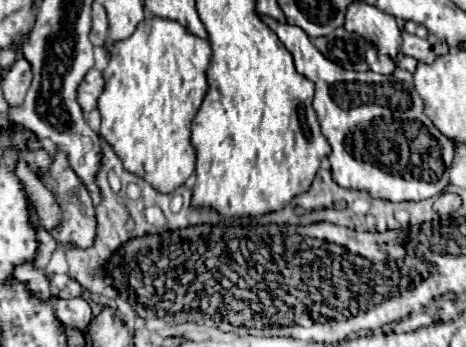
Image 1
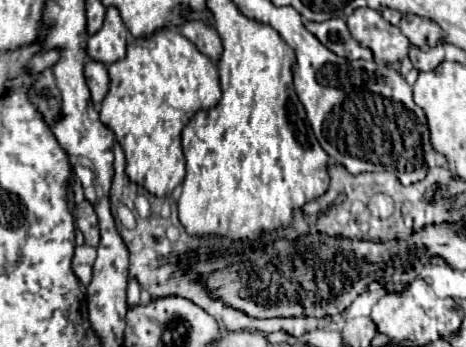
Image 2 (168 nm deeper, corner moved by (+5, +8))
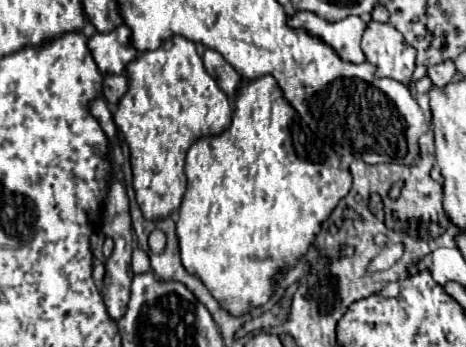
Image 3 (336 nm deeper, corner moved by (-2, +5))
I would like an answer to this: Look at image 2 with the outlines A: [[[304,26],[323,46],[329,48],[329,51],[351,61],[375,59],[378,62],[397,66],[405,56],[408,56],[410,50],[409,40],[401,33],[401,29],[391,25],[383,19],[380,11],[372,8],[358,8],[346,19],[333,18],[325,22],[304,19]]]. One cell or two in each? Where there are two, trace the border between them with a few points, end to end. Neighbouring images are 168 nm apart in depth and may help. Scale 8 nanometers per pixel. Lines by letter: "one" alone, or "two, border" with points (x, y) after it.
A: two, border (346, 19), (345, 23), (350, 35), (366, 47), (374, 58)

